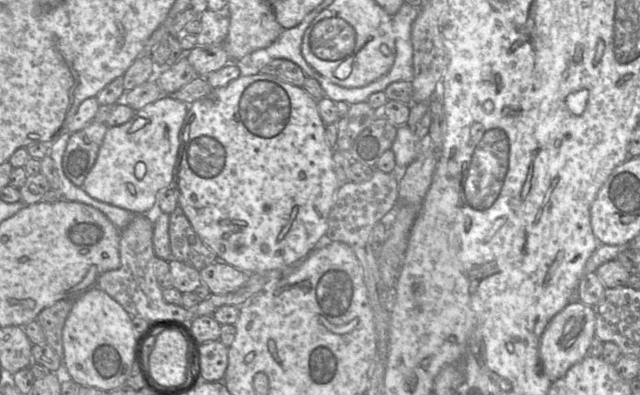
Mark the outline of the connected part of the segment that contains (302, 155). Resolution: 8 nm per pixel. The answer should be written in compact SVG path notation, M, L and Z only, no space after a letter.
M257 73L241 75L226 86L212 89L204 98L187 105L188 113L180 133L174 185L179 191L178 206L183 210L194 231L220 260L249 274L295 267L325 240L328 217L340 188L334 171L334 149L327 143L326 125L320 117L317 100L302 87L283 82L272 75Z

